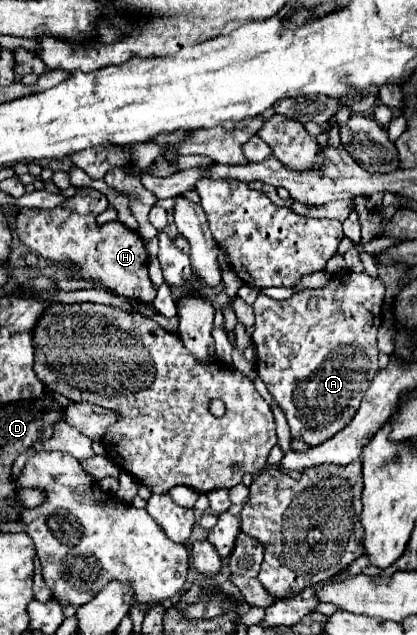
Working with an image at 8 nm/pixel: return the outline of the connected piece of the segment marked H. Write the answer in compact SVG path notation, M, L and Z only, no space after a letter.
M76 188L76 194L72 198L66 198L62 206L56 208L22 208L16 218L16 232L22 244L26 244L34 254L52 260L52 262L68 262L74 264L78 272L70 272L72 278L86 280L100 284L102 288L108 288L116 294L140 298L146 304L150 304L156 298L156 288L148 276L148 252L146 242L138 232L128 230L122 222L106 222L98 224L96 216L102 214L102 206L108 206L108 200L104 194L100 194L94 188Z

